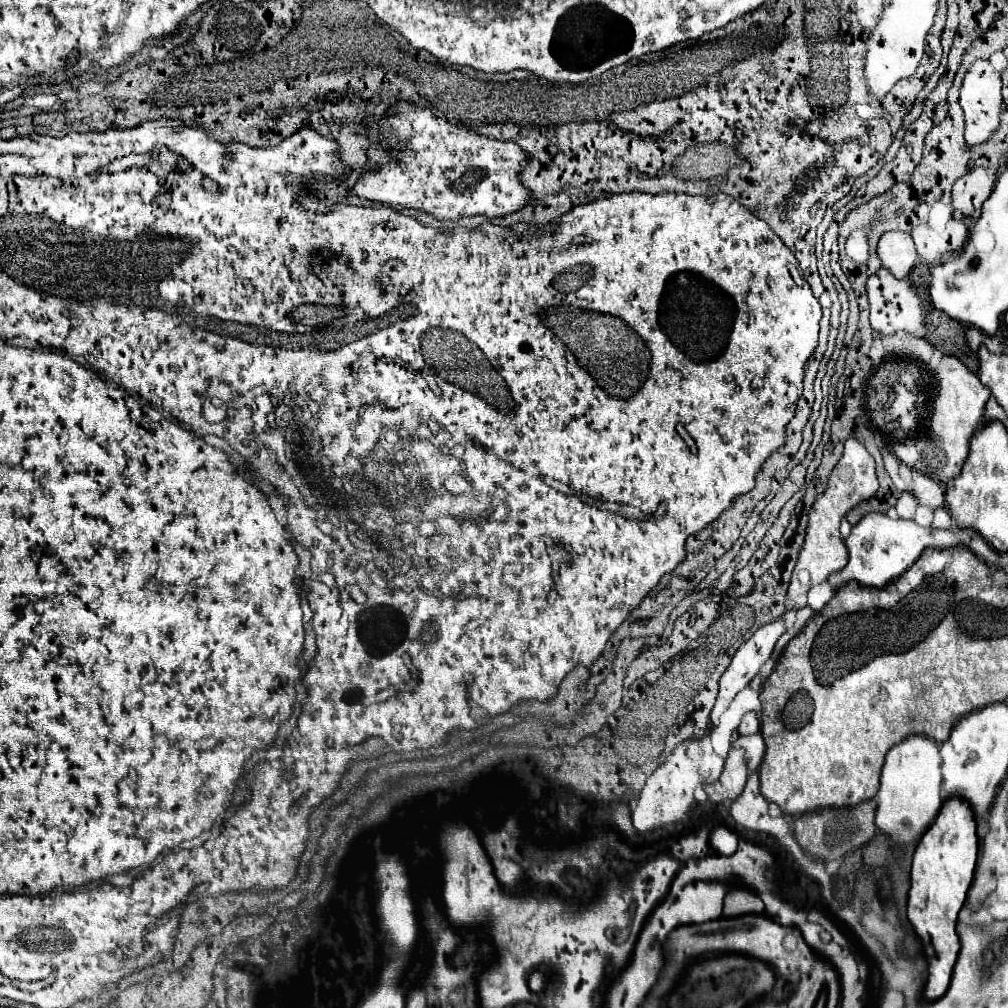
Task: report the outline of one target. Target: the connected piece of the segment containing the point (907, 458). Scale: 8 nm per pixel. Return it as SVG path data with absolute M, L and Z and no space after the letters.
M936 355L928 365L928 371L936 381L936 397L932 403L932 413L928 417L930 421L922 425L922 431L914 441L910 439L906 443L894 443L894 453L908 467L922 471L938 483L946 483L958 477L958 471L962 471L962 465L968 457L968 441L982 421L984 405L990 397L990 391L986 391L982 381L972 371L968 371L956 357Z

